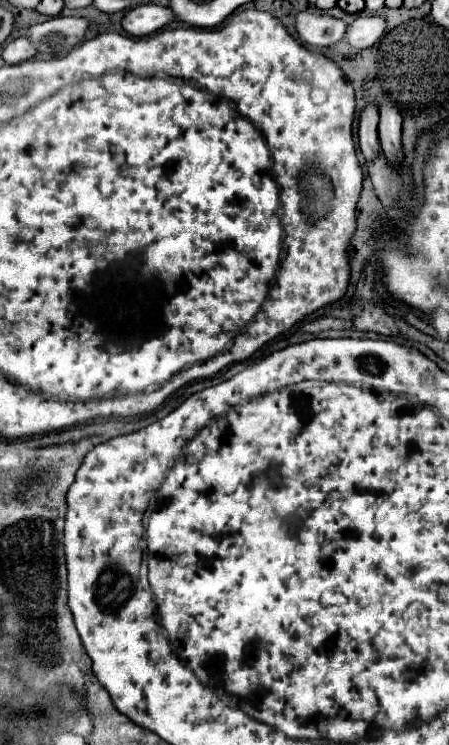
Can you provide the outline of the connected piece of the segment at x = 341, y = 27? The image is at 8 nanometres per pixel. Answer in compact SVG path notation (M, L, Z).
M299 12L295 16L295 30L303 44L307 46L331 46L337 44L347 30L347 24L339 18L325 16L325 14L313 14L313 12Z

